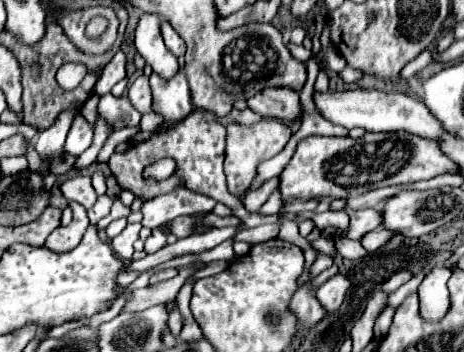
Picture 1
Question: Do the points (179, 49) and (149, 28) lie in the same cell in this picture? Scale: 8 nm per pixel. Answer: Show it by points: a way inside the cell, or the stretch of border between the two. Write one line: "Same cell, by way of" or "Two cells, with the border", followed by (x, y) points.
Two cells, with the border (161, 20), (160, 27), (163, 40), (165, 41), (167, 48), (169, 48), (169, 50), (177, 57)

